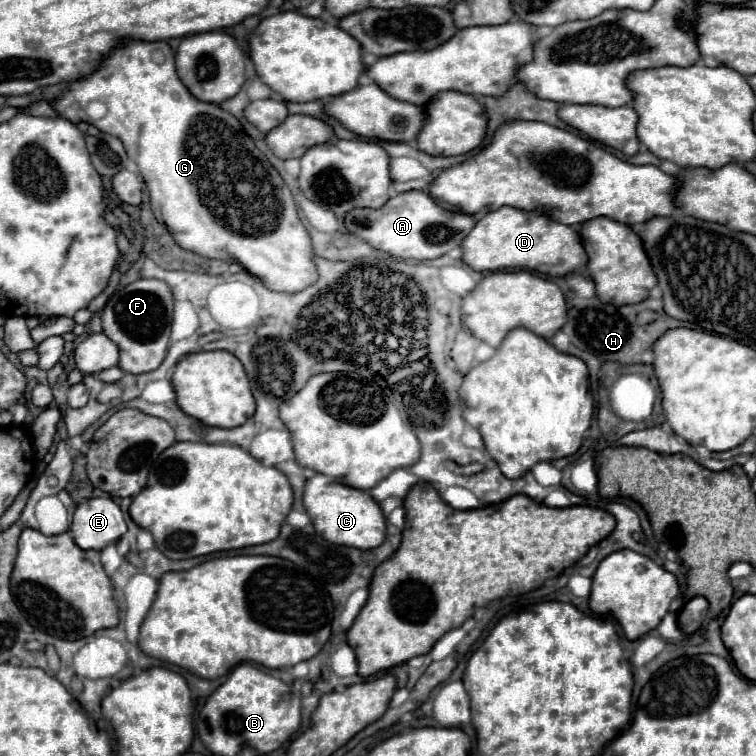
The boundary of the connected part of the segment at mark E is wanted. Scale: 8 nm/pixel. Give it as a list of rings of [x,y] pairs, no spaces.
[[[91,498],[77,506],[71,534],[83,550],[101,550],[127,532],[119,506],[111,498]]]

